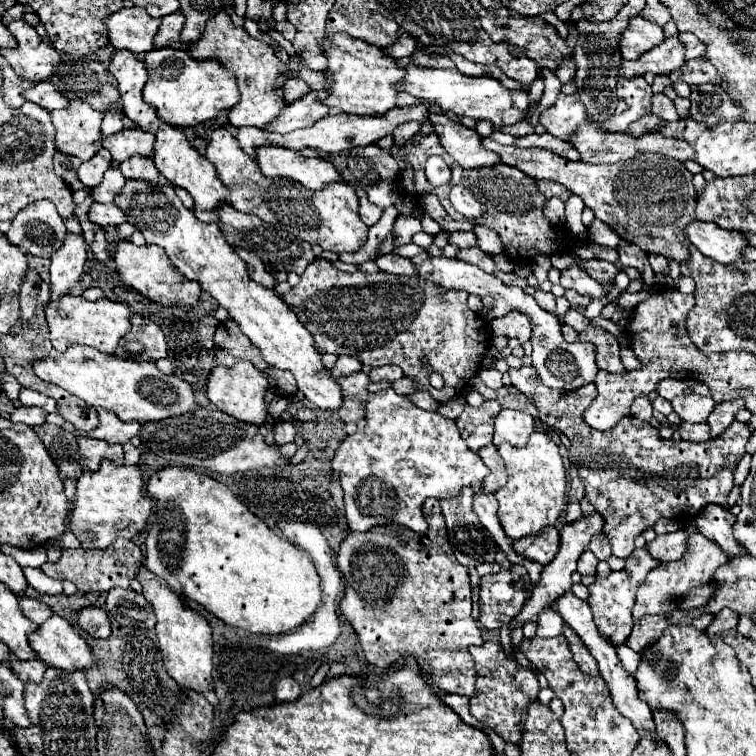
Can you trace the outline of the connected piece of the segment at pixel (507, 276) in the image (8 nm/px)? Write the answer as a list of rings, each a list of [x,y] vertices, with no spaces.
[[[497,271],[497,273],[493,273],[495,277],[499,277],[503,283],[509,286],[519,286],[519,287],[527,287],[527,281],[515,275],[514,273],[504,273],[501,271]]]

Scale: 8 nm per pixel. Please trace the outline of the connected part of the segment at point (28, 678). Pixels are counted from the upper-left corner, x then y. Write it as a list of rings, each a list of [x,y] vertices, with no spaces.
[[[15,659],[15,661],[11,661],[11,669],[19,673],[23,683],[39,683],[43,673],[45,673],[45,669],[47,669],[47,665],[37,661],[37,659],[29,659],[29,661]]]

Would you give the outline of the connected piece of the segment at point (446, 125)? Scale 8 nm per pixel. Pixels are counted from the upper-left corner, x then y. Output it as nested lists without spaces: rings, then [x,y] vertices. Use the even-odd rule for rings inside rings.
[[[429,113],[427,121],[433,125],[433,131],[437,133],[445,151],[463,169],[477,169],[481,165],[499,163],[499,157],[481,145],[481,135],[477,131],[471,131],[465,125],[451,121],[443,113]]]

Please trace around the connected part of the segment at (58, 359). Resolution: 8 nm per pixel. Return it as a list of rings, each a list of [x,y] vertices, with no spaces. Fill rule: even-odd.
[[[69,345],[69,349],[63,353],[53,349],[45,359],[33,361],[33,371],[39,379],[69,391],[87,405],[113,411],[121,421],[161,421],[197,407],[193,389],[175,375],[159,373],[155,363],[127,361],[85,345]]]

